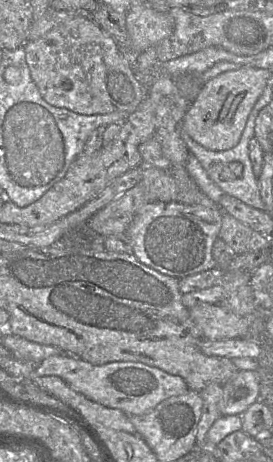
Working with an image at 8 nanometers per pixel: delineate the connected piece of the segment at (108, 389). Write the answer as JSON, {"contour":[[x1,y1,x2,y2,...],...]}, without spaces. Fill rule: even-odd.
{"contour":[[52,355,36,366,36,376,58,376,73,390,106,407,123,411,128,416,143,415,173,396,185,394,189,388,180,376,141,362,117,361,94,365,72,355]]}

